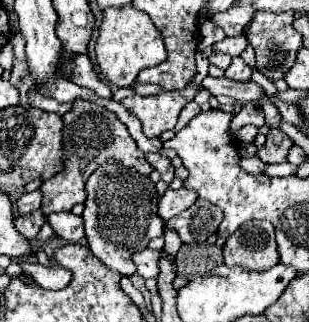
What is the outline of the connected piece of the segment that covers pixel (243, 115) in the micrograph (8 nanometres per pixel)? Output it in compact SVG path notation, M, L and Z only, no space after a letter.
M257 102L245 104L245 106L241 108L241 112L231 120L231 130L229 130L229 134L233 136L233 140L237 140L237 130L239 130L241 126L245 126L245 124L253 124L253 126L257 126L257 128L265 124L263 110L261 110L261 106L259 106Z

